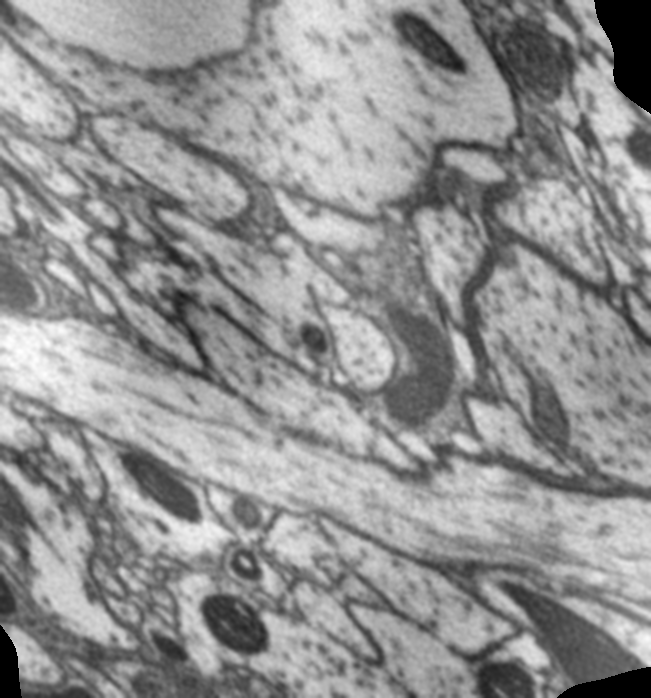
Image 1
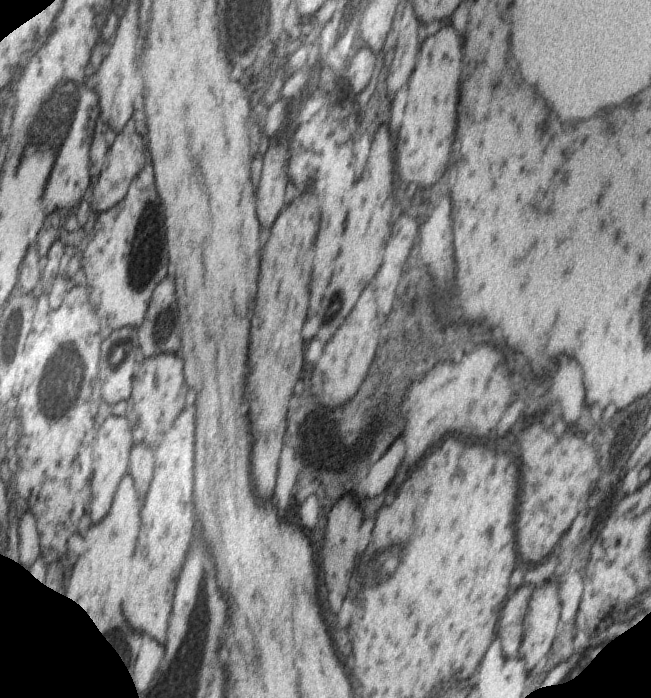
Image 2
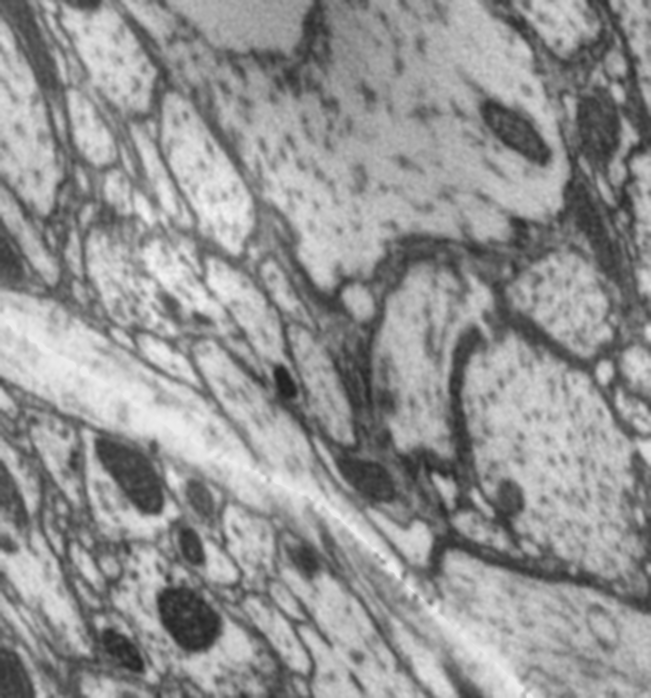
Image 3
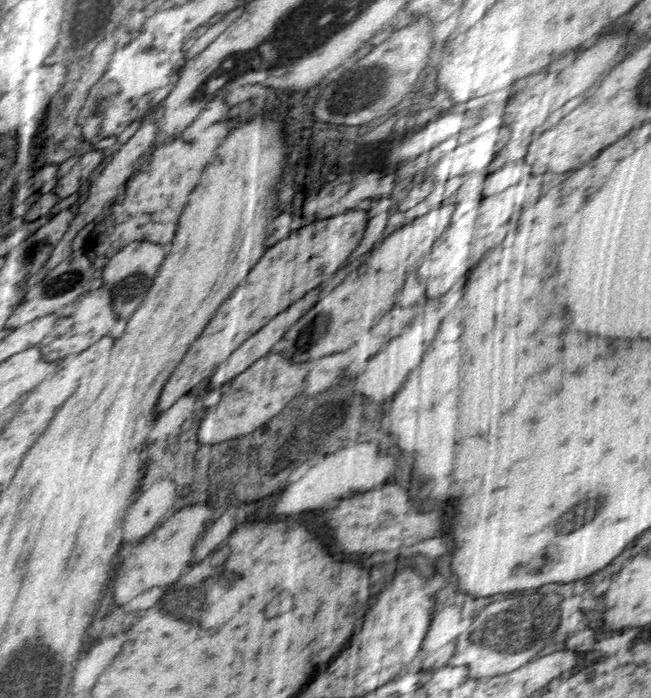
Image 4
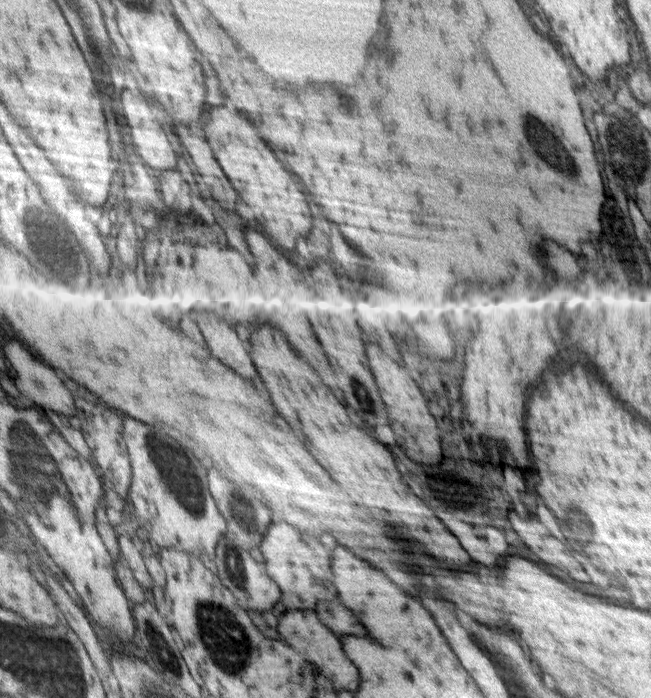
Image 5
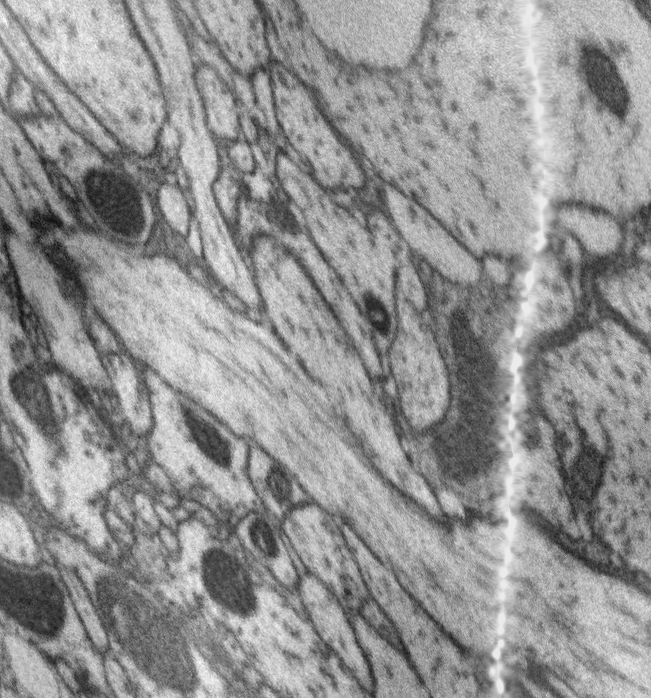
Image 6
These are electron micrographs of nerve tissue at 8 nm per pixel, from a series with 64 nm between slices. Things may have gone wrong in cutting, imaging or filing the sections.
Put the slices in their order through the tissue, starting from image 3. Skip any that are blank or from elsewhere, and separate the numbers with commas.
3, 5, 2, 1, 6, 4

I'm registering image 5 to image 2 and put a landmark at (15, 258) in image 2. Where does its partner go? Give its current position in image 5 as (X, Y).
(113, 587)

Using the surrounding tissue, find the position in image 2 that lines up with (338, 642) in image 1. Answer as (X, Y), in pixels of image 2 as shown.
(91, 485)

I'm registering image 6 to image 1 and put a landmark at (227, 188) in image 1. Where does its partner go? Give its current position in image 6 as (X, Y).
(342, 165)

